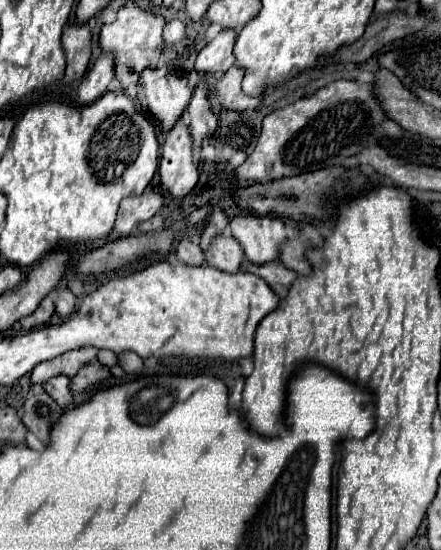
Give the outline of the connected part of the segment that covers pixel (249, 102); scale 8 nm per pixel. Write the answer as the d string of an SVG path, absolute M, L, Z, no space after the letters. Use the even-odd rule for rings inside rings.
M233 65L227 73L225 73L225 79L217 81L215 89L217 89L217 97L221 99L221 103L227 107L227 109L257 109L263 101L263 97L251 97L251 95L245 95L243 89L241 89L241 81L243 81L243 75L245 69L239 67L239 65Z

